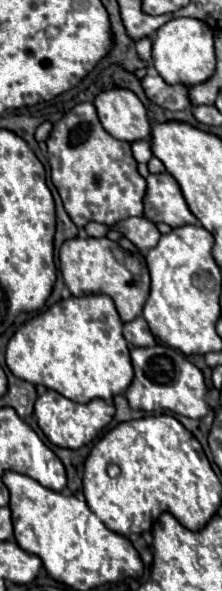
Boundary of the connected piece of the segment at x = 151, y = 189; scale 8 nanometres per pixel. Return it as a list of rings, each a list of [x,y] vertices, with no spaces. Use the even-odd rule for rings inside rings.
[[[167,172],[147,176],[143,208],[143,216],[155,224],[165,222],[171,228],[181,224],[197,224],[197,218],[187,208],[177,180]]]

